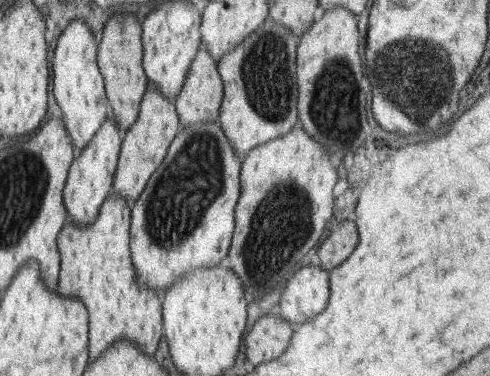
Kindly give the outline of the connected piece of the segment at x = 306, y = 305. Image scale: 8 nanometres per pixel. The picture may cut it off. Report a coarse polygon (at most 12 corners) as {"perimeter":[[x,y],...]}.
{"perimeter":[[313,263],[287,280],[275,312],[300,324],[322,312],[330,273]]}

